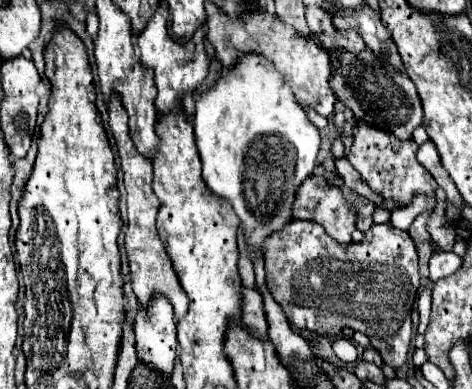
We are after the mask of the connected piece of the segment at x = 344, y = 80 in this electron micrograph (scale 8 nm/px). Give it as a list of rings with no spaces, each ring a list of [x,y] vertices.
[[[369,48],[361,54],[331,54],[331,88],[355,112],[357,120],[387,128],[397,138],[411,138],[411,132],[423,122],[423,108],[415,84],[381,62]]]

